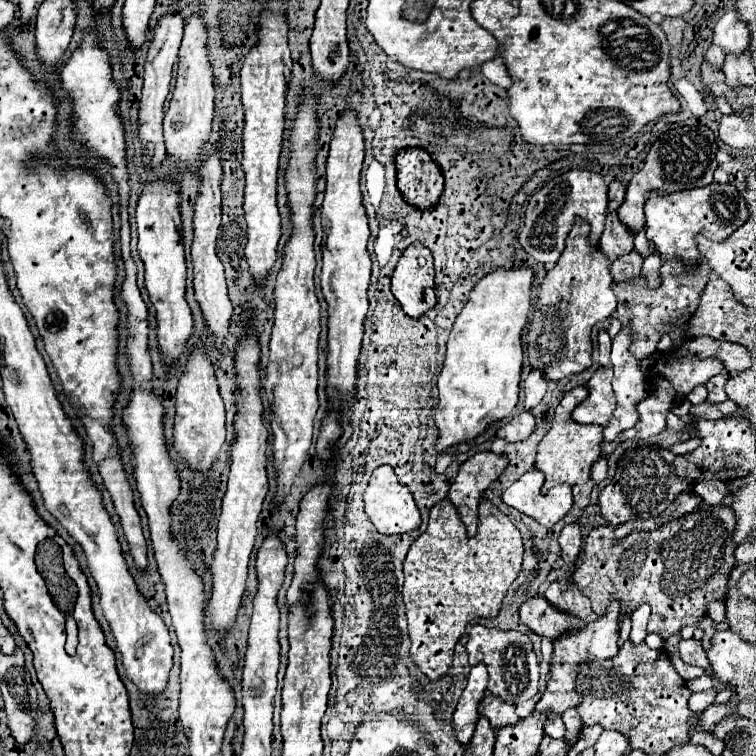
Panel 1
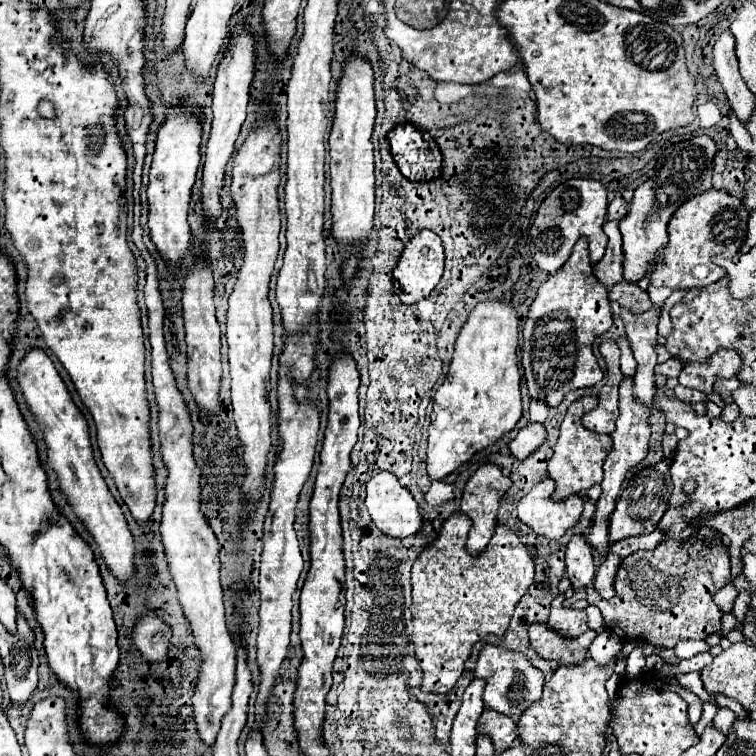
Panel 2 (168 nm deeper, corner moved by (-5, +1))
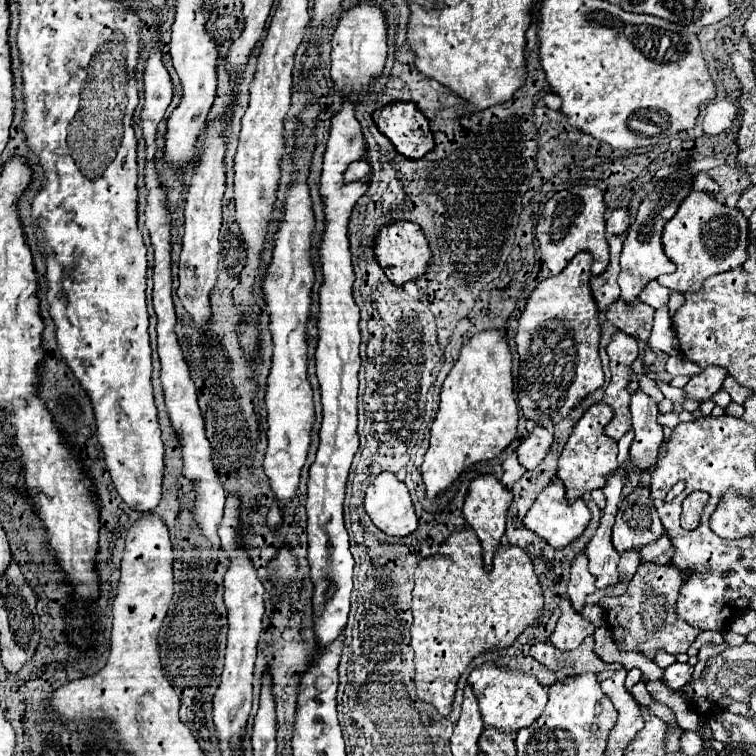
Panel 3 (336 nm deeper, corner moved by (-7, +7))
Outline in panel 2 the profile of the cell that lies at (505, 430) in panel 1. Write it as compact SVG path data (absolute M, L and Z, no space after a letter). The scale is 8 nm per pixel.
M530 423L528 427L520 429L518 437L510 443L510 451L516 459L524 461L528 455L532 455L532 451L536 451L540 447L540 443L544 443L546 439L546 429L540 423Z

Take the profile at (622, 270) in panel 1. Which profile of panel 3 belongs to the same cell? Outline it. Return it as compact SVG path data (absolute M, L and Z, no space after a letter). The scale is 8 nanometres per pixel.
M616 299L608 311L606 317L624 333L648 341L650 331L652 331L652 317L654 317L654 307L636 301L636 303L626 303L622 299Z

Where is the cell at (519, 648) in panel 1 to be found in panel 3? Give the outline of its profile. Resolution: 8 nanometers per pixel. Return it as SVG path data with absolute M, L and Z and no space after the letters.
M488 661L488 663L482 663L480 667L476 667L470 673L468 683L474 687L474 693L480 701L480 713L482 713L484 723L494 725L508 733L516 733L518 729L532 725L540 717L540 713L548 701L546 689L534 675L524 673L520 669L498 667L494 661Z

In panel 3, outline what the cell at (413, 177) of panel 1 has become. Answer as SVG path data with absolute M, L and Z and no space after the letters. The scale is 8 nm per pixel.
M390 103L390 105L374 111L372 117L374 117L380 133L386 135L394 143L394 147L400 155L404 155L408 159L422 159L426 153L430 153L434 149L434 137L432 137L428 119L414 103Z

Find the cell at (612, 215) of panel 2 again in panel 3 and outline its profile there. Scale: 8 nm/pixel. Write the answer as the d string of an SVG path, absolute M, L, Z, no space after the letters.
M612 209L610 217L606 221L606 231L608 233L626 233L630 225L630 215L626 209Z

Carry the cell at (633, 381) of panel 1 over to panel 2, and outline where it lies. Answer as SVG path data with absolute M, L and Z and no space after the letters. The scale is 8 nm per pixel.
M626 377L622 383L620 383L620 415L618 415L618 421L616 421L616 431L612 433L612 439L614 439L614 449L610 451L610 455L606 457L604 461L604 481L602 481L602 495L598 499L598 505L596 505L596 515L594 515L594 525L590 529L590 533L586 535L586 543L590 547L596 547L596 549L602 549L602 551L608 551L610 547L610 541L608 541L608 521L614 513L614 507L616 507L616 501L622 493L622 483L626 479L626 473L638 465L646 453L648 453L648 441L650 441L650 425L648 425L648 409L644 405L638 405L634 401L634 381L630 377Z

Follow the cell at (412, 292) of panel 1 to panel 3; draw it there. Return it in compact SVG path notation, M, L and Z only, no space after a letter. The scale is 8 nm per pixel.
M400 221L390 227L382 227L378 233L378 239L376 239L374 253L376 253L376 261L384 269L386 277L394 285L400 285L400 287L408 281L416 281L416 279L424 277L430 267L430 261L432 261L432 249L430 249L426 235L422 233L420 225L408 223L408 221Z

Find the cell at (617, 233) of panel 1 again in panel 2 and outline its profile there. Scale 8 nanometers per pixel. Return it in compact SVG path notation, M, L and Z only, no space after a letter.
M606 221L604 223L604 233L608 237L608 247L606 255L602 261L594 265L594 275L604 287L612 287L612 283L622 281L622 235L618 231L618 221Z

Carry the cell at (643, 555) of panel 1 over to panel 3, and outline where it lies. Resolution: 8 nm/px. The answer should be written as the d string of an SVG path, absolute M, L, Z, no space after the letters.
M652 561L640 563L624 595L600 599L598 605L606 609L606 621L610 623L608 627L620 651L642 649L642 655L650 659L654 657L656 649L664 649L672 655L688 651L694 639L702 633L702 629L692 627L690 623L676 615L676 601L680 597L680 589L690 575L692 575L690 569L678 569L674 563L668 565L656 565Z

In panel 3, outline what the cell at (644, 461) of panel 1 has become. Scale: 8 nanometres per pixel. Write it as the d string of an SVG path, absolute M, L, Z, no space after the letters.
M634 487L634 491L618 505L612 533L614 549L622 553L632 547L644 547L650 541L658 539L662 531L664 527L654 507L650 487Z

